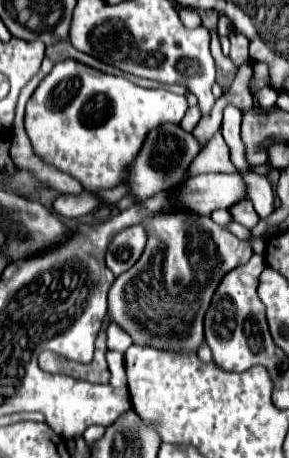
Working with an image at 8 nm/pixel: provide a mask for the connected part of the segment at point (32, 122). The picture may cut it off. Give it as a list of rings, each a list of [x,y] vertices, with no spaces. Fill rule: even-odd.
[[[64,60],[52,68],[52,72],[40,82],[36,92],[32,94],[26,106],[26,132],[38,156],[80,180],[86,190],[100,190],[112,188],[122,182],[124,168],[140,150],[144,136],[150,128],[156,128],[162,122],[178,124],[184,118],[186,108],[186,96],[178,96],[162,88],[148,90],[132,84],[122,76],[110,76],[76,60]]]

